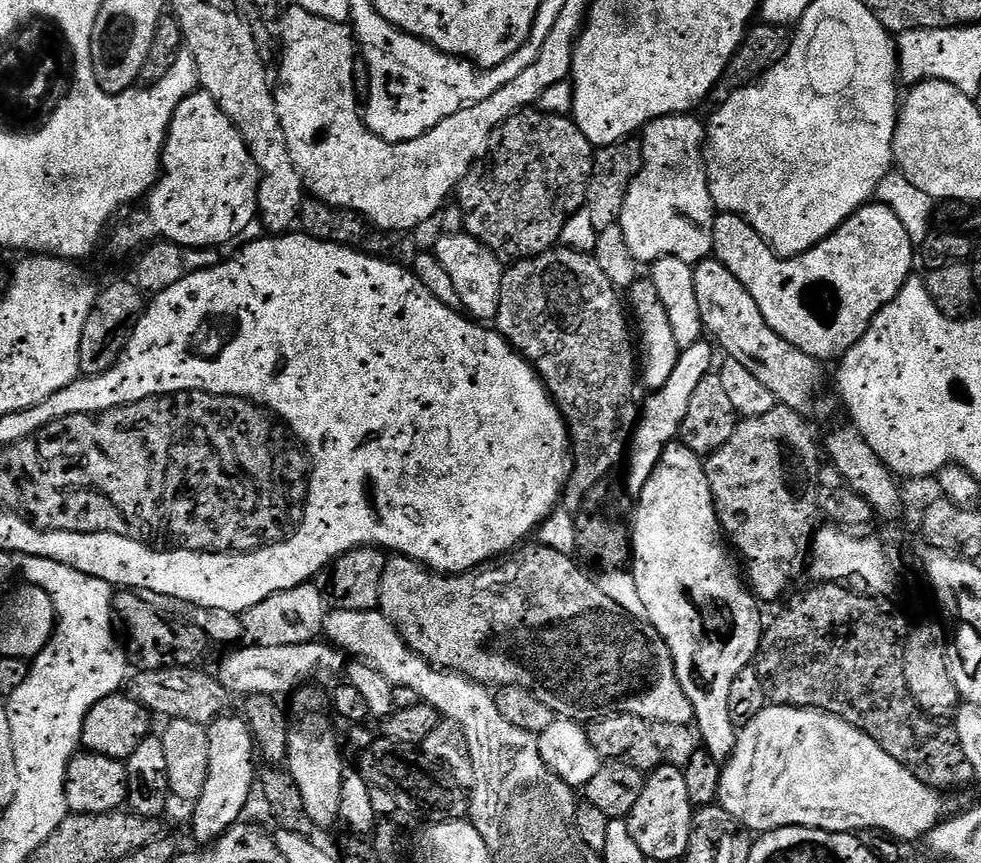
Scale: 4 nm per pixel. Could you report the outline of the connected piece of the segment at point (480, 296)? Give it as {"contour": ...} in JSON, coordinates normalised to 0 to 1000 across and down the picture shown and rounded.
{"contour":[[[476,269],[450,271],[442,289],[445,305],[452,315],[452,323],[461,328],[467,346],[473,351],[472,360],[489,373],[505,372],[510,353],[510,333],[515,307],[497,286],[487,282]]]}

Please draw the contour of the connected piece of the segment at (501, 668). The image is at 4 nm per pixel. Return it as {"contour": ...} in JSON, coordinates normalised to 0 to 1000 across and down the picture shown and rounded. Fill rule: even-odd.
{"contour":[[[538,628],[527,634],[517,647],[511,648],[501,656],[468,665],[445,665],[427,654],[426,650],[419,649],[417,644],[404,642],[396,648],[393,660],[389,665],[386,708],[400,720],[401,727],[408,732],[409,739],[443,775],[475,783],[489,795],[501,795],[503,798],[525,793],[539,797],[541,802],[545,802],[554,816],[559,816],[568,827],[586,827],[588,831],[595,830],[598,825],[635,827],[649,830],[652,834],[664,837],[666,840],[673,839],[673,841],[695,841],[706,838],[705,815],[703,809],[699,809],[699,804],[691,790],[687,762],[677,740],[670,735],[668,728],[657,725],[655,722],[652,724],[650,720],[643,718],[627,700],[628,695],[625,692],[616,689],[607,673],[603,674],[591,659],[587,658],[585,649],[582,643],[571,641],[569,637],[562,636],[561,633]]]}

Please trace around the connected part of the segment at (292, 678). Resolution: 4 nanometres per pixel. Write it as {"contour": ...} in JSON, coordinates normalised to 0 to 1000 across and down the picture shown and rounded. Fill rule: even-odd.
{"contour":[[[319,744],[304,749],[263,749],[257,746],[236,756],[224,769],[222,789],[229,803],[244,809],[255,806],[288,808],[288,802],[299,803],[321,781],[326,788],[338,788],[353,774],[353,760],[346,751],[333,744]],[[327,745],[327,746],[326,746]]]}

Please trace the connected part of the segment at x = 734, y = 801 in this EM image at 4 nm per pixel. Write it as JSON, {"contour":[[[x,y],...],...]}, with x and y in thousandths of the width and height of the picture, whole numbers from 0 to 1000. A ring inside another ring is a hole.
{"contour":[[[787,816],[781,818],[776,825],[761,835],[759,844],[755,842],[750,851],[750,863],[745,876],[737,882],[734,891],[734,907],[732,910],[732,932],[741,944],[752,951],[759,961],[762,959],[770,966],[788,964],[794,959],[833,959],[843,964],[867,964],[870,966],[880,965],[880,959],[889,959],[890,965],[900,966],[909,970],[910,973],[918,976],[934,976],[945,970],[946,965],[959,954],[960,948],[966,948],[976,940],[975,932],[970,927],[965,927],[965,921],[959,920],[953,913],[945,911],[935,902],[924,888],[919,888],[891,855],[884,853],[879,846],[875,846],[866,837],[862,837],[853,830],[847,830],[845,825],[838,825],[835,820],[805,820],[801,816]]]}

